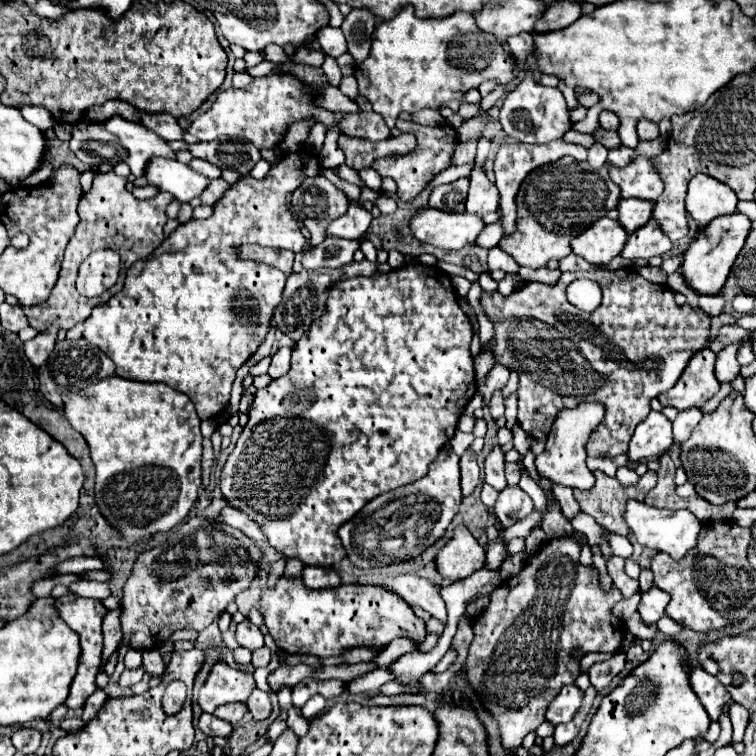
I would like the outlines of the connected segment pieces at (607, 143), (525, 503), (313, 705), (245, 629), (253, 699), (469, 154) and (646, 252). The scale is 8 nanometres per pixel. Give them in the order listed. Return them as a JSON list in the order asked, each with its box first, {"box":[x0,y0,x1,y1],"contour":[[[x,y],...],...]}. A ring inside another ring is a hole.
[{"box":[593,129,621,149],"contour":[[[596,129],[593,133],[596,142],[601,143],[607,149],[612,149],[621,145],[621,140],[616,131],[606,131],[604,129]]]},{"box":[494,486,532,528],"contour":[[[508,486],[498,494],[494,514],[504,528],[516,524],[532,512],[532,500],[520,486]]]},{"box":[302,696,326,718],"contour":[[[312,696],[312,698],[304,704],[304,708],[302,708],[302,716],[304,716],[304,718],[312,718],[312,716],[320,714],[320,712],[324,710],[324,706],[326,706],[326,700],[322,700],[322,696]]]},{"box":[236,620,264,650],"contour":[[[248,620],[238,624],[236,628],[236,640],[240,646],[248,648],[248,650],[256,650],[256,648],[262,648],[264,646],[264,636],[260,632],[260,628],[256,628],[254,624],[250,624]]]},{"box":[248,690,272,720],"contour":[[[254,690],[250,694],[250,700],[248,700],[248,710],[252,712],[254,720],[266,720],[272,712],[272,702],[270,702],[270,696],[262,690]]]},{"box":[452,136,478,166],"contour":[[[474,136],[474,138],[470,138],[468,142],[458,144],[458,148],[456,148],[456,152],[454,152],[452,164],[454,164],[454,166],[460,166],[460,164],[466,164],[466,162],[472,162],[472,160],[476,158],[476,142],[478,142],[478,138]]]},{"box":[620,220,672,260],"contour":[[[650,220],[646,226],[638,228],[628,236],[628,242],[624,250],[620,252],[622,258],[626,260],[636,260],[636,258],[652,258],[652,256],[662,256],[672,248],[672,242],[664,232],[658,228],[654,220]]]}]

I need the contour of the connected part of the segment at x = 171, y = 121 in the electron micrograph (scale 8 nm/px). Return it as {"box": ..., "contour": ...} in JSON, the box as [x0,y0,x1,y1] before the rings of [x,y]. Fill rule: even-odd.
{"box":[142,112,184,142],"contour":[[[142,112],[142,126],[146,126],[152,132],[156,132],[166,142],[184,138],[184,130],[180,128],[178,120],[174,116],[170,116],[170,114],[148,114],[148,112]]]}

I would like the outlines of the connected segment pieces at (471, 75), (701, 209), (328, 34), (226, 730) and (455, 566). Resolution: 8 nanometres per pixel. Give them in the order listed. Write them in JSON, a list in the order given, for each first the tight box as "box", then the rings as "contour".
[{"box":[354,6,514,122],"contour":[[[406,6],[396,18],[382,22],[374,30],[370,56],[362,64],[354,66],[354,76],[358,80],[358,92],[368,98],[374,112],[388,122],[396,122],[400,112],[416,112],[422,108],[438,110],[442,104],[458,100],[462,94],[478,88],[486,80],[494,80],[500,86],[510,84],[514,80],[514,60],[506,60],[502,44],[490,34],[482,32],[472,20],[472,14],[454,12],[446,18],[416,18],[414,8]]]},{"box":[686,174,738,228],"contour":[[[696,174],[688,186],[686,194],[686,212],[698,224],[706,228],[714,218],[736,212],[738,198],[734,190],[710,176]]]},{"box":[318,26,346,56],"contour":[[[326,26],[318,32],[318,42],[322,46],[322,50],[328,54],[328,56],[340,56],[346,52],[346,40],[344,40],[344,34],[340,28],[332,28],[332,26]]]},{"box":[198,714,232,738],"contour":[[[202,714],[200,716],[200,722],[198,722],[200,730],[210,736],[210,738],[216,738],[216,736],[222,736],[222,738],[228,738],[232,734],[232,726],[220,718],[216,718],[214,714]]]},{"box":[436,526,486,582],"contour":[[[458,526],[454,530],[452,540],[436,556],[438,572],[448,582],[456,582],[474,574],[484,566],[484,562],[486,562],[484,548],[474,540],[474,536],[466,530],[466,526]]]}]

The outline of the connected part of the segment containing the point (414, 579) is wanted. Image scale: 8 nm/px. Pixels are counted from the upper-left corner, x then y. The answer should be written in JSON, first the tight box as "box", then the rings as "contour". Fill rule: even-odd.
{"box":[384,576,446,624],"contour":[[[396,576],[384,582],[386,588],[398,592],[410,606],[420,606],[426,612],[430,612],[434,618],[438,618],[442,624],[446,620],[446,608],[444,600],[438,594],[438,588],[420,576]]]}

